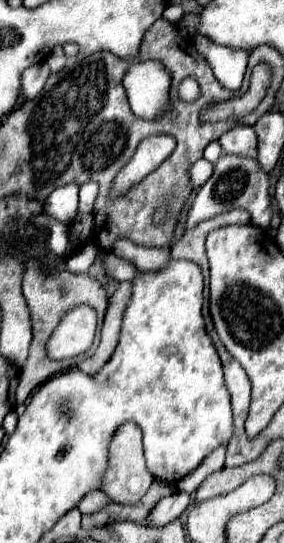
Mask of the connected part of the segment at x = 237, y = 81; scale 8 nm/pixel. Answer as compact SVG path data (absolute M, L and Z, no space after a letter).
M201 34L195 38L195 46L211 64L213 74L221 86L225 86L233 92L241 88L245 68L247 68L247 58L249 58L249 54L245 50L231 50L227 46L213 44L209 40L203 44Z

